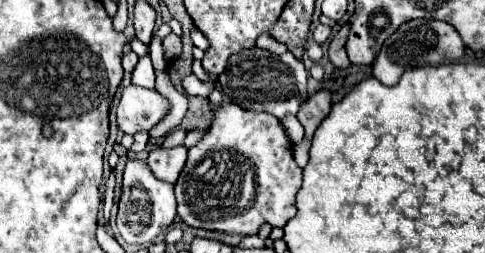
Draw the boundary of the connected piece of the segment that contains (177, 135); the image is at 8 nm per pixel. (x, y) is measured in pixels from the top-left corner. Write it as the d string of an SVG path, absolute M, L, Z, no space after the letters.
M175 128L171 134L167 134L167 136L165 136L165 142L163 142L163 146L165 146L165 148L173 148L173 146L179 146L179 144L183 144L183 140L185 140L185 134L187 134L187 130L183 130L183 128Z

